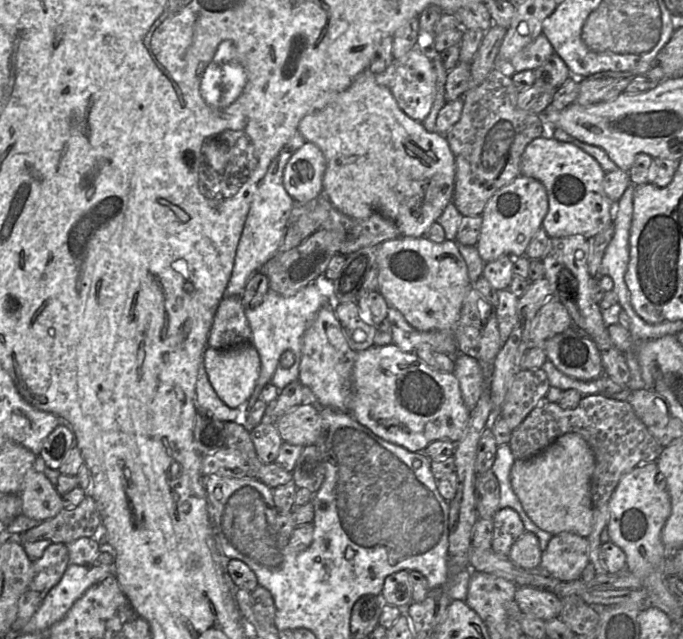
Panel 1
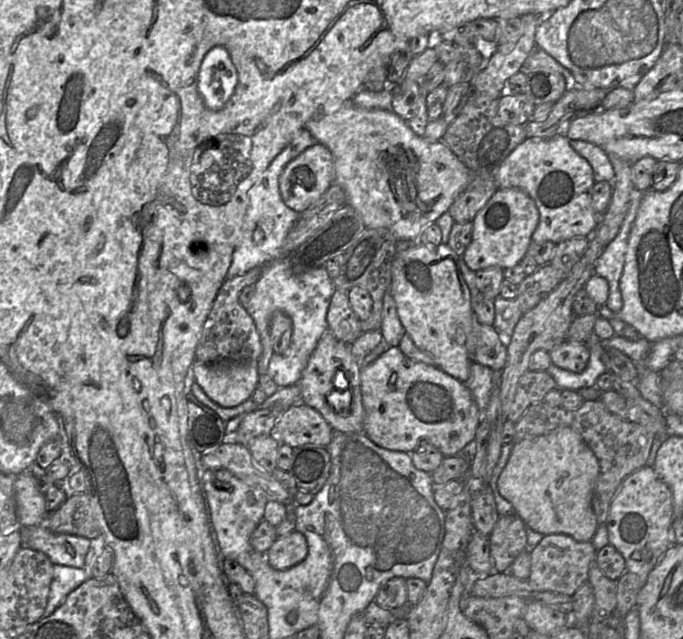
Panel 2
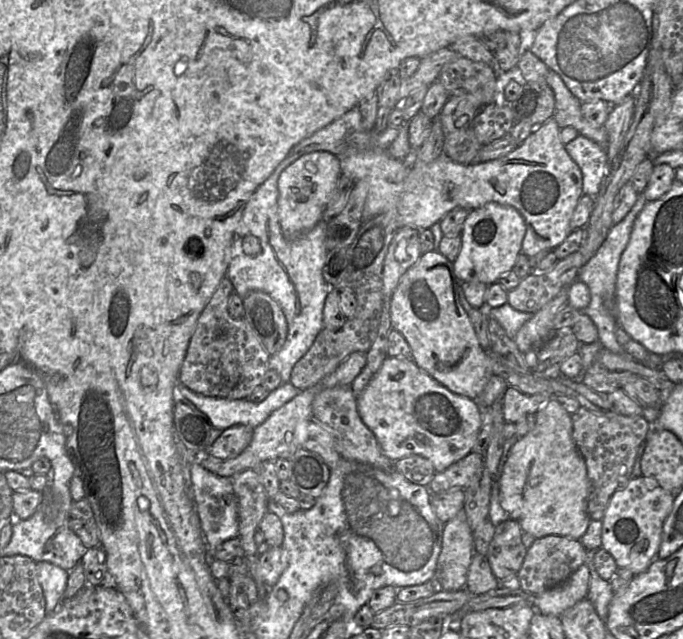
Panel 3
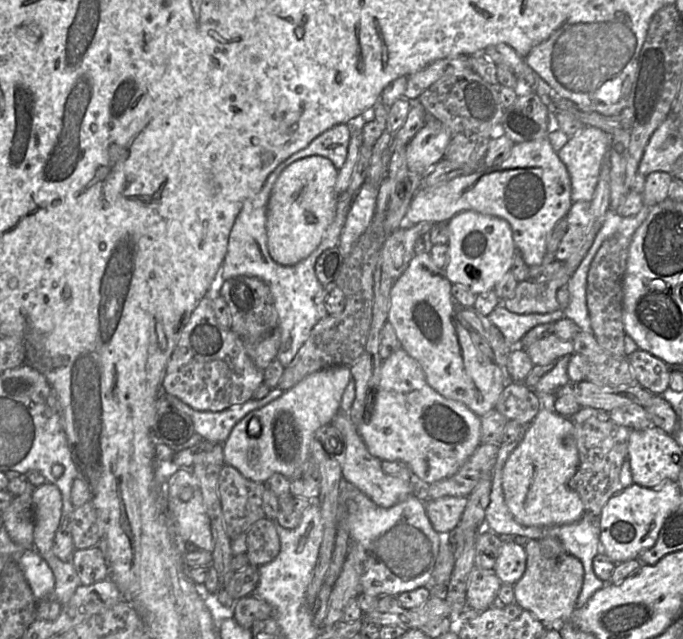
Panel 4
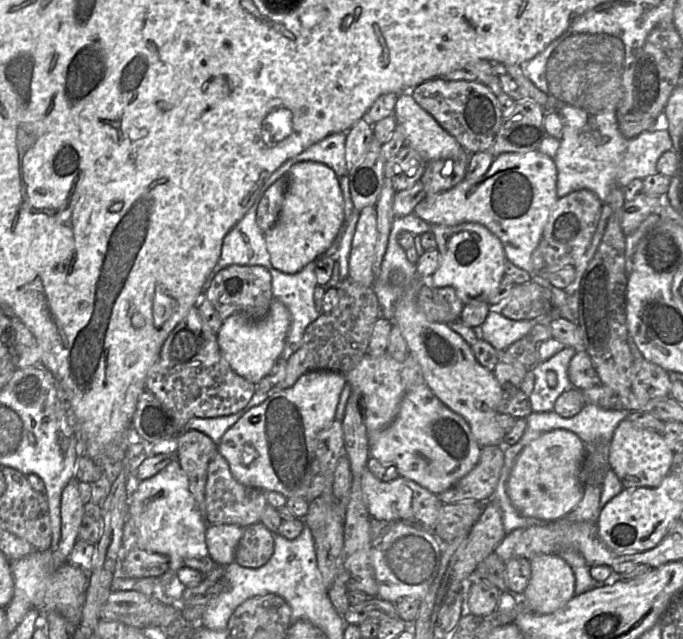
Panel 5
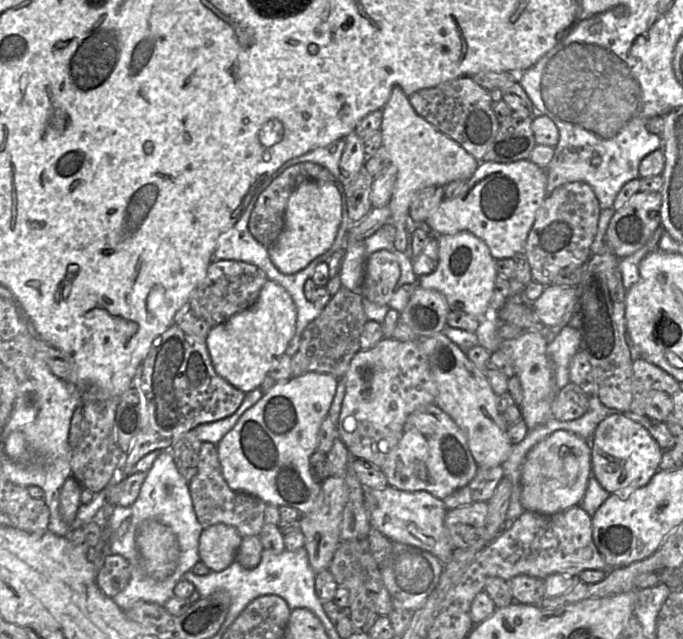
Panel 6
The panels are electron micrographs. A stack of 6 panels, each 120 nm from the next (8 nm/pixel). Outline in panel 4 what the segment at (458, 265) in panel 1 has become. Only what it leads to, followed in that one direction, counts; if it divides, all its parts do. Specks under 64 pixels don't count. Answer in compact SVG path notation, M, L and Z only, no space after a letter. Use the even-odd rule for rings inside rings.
M429 253L415 254L406 271L391 288L388 321L394 327L402 348L421 367L429 385L445 398L465 404L477 416L482 417L496 407L505 387L505 370L495 362L482 362L469 331L458 319L454 307L457 300L451 293L452 285L445 268L437 267Z

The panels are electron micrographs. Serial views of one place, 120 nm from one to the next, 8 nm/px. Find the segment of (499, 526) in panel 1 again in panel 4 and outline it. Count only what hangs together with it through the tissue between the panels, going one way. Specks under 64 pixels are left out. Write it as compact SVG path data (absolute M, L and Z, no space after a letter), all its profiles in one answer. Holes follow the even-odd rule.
M501 537L502 546L494 568L502 584L515 585L524 575L527 563L525 548L514 538Z

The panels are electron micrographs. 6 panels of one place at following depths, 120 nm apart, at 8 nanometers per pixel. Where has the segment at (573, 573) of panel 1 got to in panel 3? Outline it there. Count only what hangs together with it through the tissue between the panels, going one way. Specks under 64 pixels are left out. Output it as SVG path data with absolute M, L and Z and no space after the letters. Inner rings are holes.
M560 535L536 538L527 548L525 558L517 573L520 589L535 595L558 586L585 564L586 554L587 550L580 540Z

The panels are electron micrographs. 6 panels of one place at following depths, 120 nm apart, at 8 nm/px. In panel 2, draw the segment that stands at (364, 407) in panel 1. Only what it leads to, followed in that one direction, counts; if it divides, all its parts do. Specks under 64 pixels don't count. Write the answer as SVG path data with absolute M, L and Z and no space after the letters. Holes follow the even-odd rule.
M390 346L370 365L361 369L361 395L364 407L364 432L378 446L413 452L421 444L437 447L445 457L454 456L472 441L482 417L471 392L464 383L439 367L408 358L398 346Z

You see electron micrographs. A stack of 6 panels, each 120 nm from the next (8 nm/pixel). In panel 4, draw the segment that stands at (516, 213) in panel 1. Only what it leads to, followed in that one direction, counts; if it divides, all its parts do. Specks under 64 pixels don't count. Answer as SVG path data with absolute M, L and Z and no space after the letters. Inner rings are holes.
M465 211L451 218L449 229L449 261L445 267L447 278L452 284L461 284L475 295L493 290L510 271L517 249L512 229L506 220Z

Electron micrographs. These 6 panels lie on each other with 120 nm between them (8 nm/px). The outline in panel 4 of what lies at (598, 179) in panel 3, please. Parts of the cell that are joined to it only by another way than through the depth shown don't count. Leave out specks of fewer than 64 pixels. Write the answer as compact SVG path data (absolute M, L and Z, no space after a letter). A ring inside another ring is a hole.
M584 126L557 152L570 175L573 202L592 202L609 148L608 133L597 127Z

